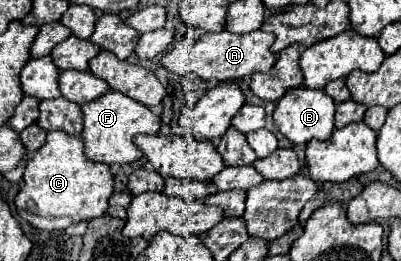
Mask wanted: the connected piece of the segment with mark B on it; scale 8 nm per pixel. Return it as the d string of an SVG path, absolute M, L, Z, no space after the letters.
M296 88L290 90L286 96L282 96L282 100L276 102L276 110L274 110L274 124L276 128L294 144L300 142L308 142L312 138L318 140L326 140L332 130L334 130L334 118L332 118L332 110L336 110L336 104L330 100L330 96L326 96L324 90L310 90L310 88Z

